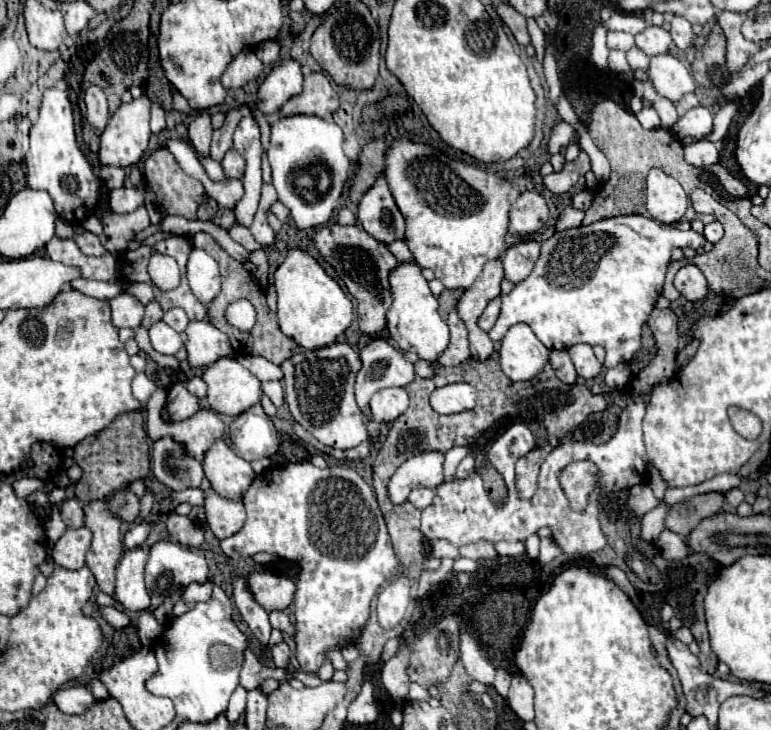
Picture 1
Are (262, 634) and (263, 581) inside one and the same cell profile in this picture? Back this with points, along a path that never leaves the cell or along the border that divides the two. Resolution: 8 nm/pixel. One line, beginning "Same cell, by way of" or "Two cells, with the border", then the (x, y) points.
Two cells, with the border (246, 574), (247, 588), (250, 588), (251, 594), (255, 597), (255, 600), (269, 613)

